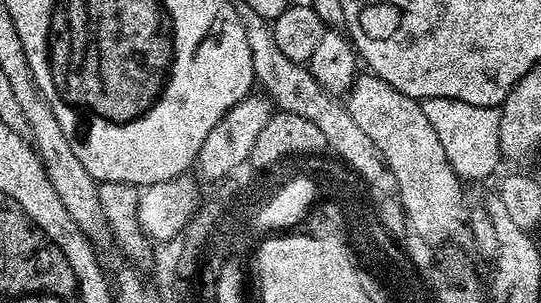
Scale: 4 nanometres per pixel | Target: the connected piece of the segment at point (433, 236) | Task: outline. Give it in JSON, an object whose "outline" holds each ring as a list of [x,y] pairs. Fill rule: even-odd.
{"outline":[[[373,73],[365,74],[357,74],[352,86],[348,88],[346,106],[350,117],[354,117],[354,122],[368,134],[370,141],[374,141],[374,145],[378,145],[378,153],[382,153],[384,164],[388,166],[390,173],[394,173],[395,194],[404,207],[408,226],[415,235],[419,235],[429,245],[444,243],[447,239],[460,239],[463,235],[467,236],[470,231],[470,207],[469,204],[464,204],[464,195],[460,192],[462,180],[454,173],[450,161],[446,161],[442,141],[438,141],[438,136],[434,134],[423,106],[417,100],[394,89],[379,76]]]}

